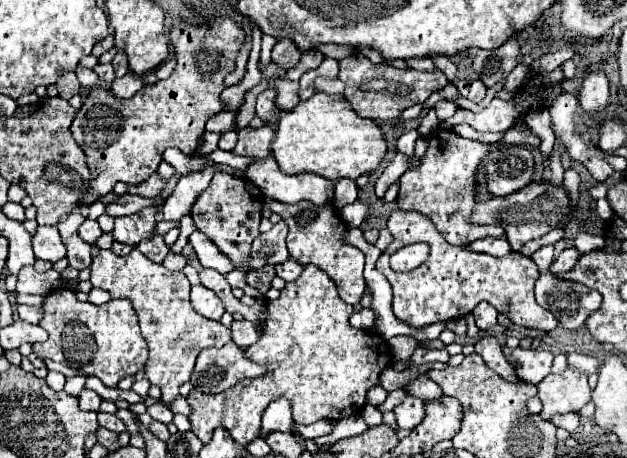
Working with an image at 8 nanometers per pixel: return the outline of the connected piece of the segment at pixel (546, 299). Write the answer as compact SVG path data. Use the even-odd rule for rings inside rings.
M545 246L541 250L537 250L531 260L537 264L539 268L539 280L535 284L535 300L539 306L543 306L545 310L551 310L553 316L559 320L559 324L563 324L565 328L569 330L579 330L589 312L595 312L599 306L601 306L601 294L593 288L587 288L583 284L575 284L575 282L569 282L569 280L563 280L563 278L557 278L549 272L549 266L553 262L553 248L551 246Z

